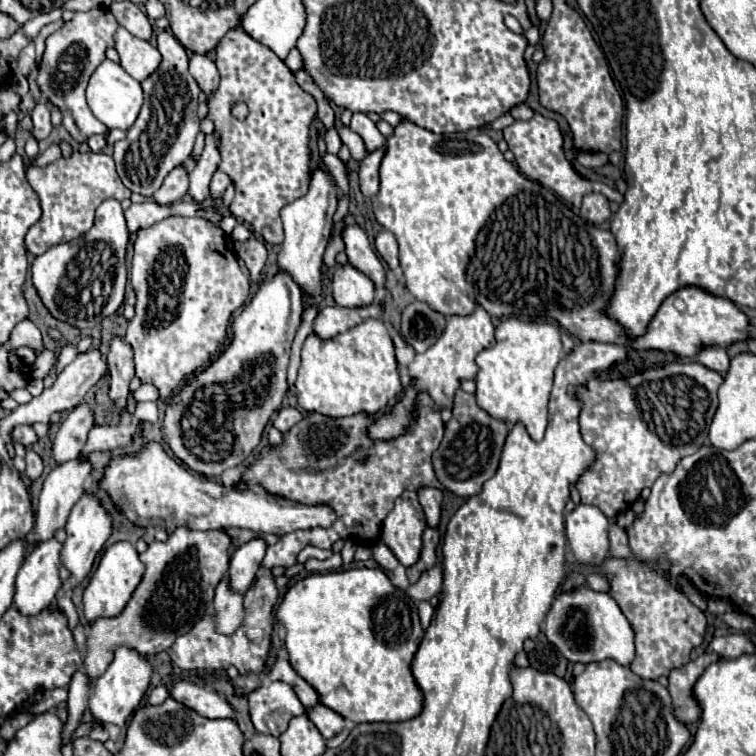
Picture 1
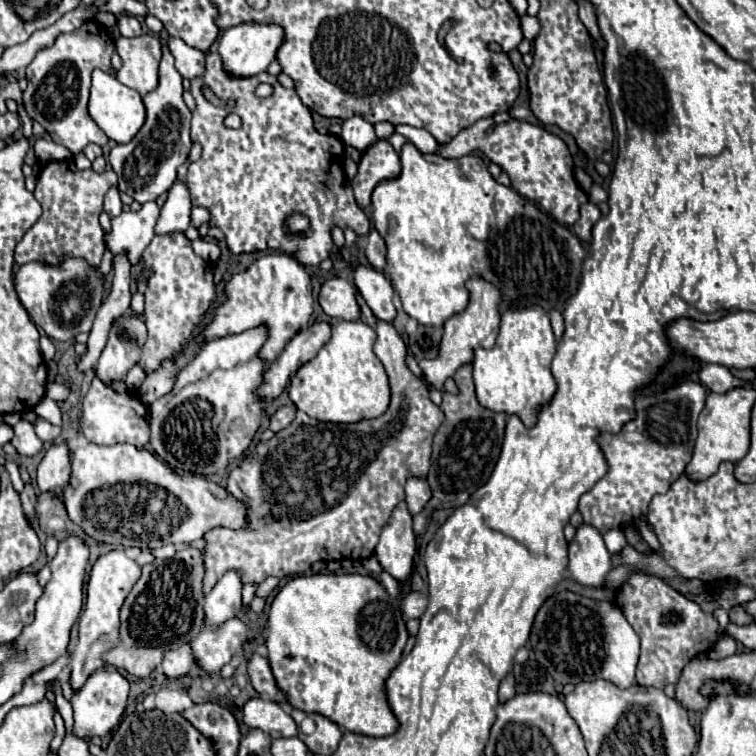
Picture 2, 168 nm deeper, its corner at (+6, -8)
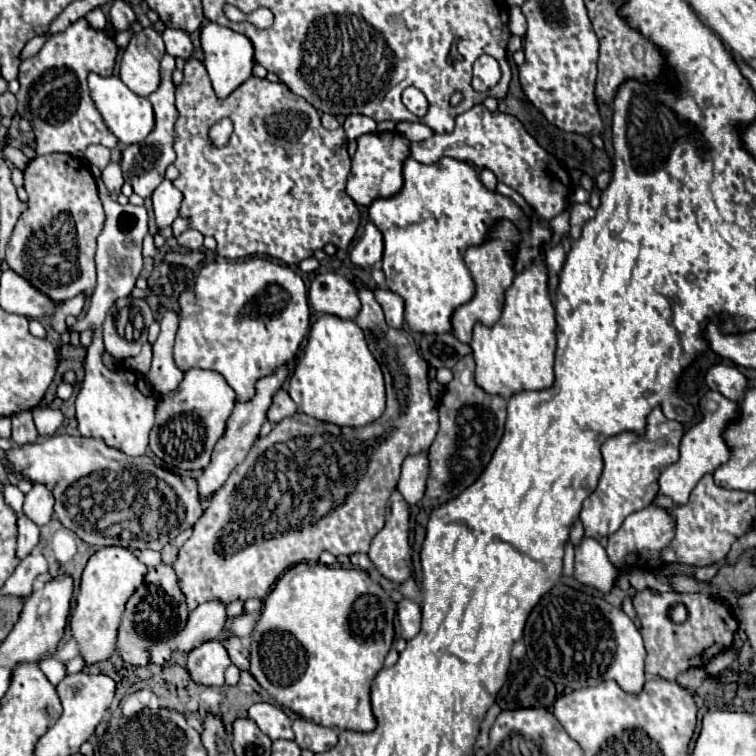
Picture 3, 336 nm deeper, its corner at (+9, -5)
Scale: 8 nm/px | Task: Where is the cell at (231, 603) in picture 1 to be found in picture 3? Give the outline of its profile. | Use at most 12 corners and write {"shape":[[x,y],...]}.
{"shape":[[224,640],[188,654],[192,680],[222,686],[230,656]]}

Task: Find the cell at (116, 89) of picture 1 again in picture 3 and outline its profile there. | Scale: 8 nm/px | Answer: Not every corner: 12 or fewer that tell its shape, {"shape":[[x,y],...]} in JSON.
{"shape":[[88,74],[106,128],[136,144],[154,128],[148,98],[118,76]]}

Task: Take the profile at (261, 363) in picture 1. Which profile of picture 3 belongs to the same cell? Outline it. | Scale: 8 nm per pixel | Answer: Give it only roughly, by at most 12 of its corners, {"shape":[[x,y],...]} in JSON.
{"shape":[[188,368],[158,398],[150,450],[176,470],[204,470],[236,392]]}

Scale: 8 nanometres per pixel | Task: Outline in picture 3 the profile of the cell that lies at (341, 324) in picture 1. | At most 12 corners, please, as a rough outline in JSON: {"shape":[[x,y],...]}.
{"shape":[[282,364],[238,400],[212,462],[198,478],[200,500],[244,460],[274,394],[290,372]]}

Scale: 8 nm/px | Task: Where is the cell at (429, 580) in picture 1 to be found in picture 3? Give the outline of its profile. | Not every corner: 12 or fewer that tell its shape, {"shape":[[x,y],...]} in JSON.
{"shape":[[404,598],[398,602],[402,638],[420,632],[422,608]]}

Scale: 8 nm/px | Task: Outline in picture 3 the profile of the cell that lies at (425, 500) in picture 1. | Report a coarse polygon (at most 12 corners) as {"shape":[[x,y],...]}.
{"shape":[[426,454],[402,464],[398,492],[414,506],[422,500],[428,478]]}

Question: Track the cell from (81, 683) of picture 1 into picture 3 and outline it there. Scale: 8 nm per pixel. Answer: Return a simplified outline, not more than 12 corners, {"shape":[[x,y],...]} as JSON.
{"shape":[[122,546],[94,552],[70,618],[86,666],[112,656],[146,566]]}

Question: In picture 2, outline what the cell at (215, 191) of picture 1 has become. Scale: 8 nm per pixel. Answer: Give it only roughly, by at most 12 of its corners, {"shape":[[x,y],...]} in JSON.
{"shape":[[193,207],[191,225],[199,229],[209,221],[209,211]]}

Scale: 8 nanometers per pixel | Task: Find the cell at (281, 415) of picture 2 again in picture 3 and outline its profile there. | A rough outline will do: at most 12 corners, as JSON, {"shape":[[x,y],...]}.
{"shape":[[286,390],[274,394],[268,422],[278,424],[282,418],[296,414],[294,400]]}

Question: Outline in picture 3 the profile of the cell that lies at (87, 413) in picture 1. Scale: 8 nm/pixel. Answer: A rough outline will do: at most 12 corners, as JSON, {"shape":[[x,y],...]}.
{"shape":[[34,484],[22,512],[38,526],[54,512],[52,490]]}

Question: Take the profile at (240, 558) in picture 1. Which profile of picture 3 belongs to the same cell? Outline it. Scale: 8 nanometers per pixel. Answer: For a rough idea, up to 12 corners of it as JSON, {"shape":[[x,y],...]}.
{"shape":[[208,600],[190,612],[172,648],[190,652],[218,638],[226,604]]}

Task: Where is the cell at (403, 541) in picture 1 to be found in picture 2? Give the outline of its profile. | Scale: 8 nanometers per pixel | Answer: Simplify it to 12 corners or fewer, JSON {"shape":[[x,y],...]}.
{"shape":[[401,501],[375,547],[381,567],[397,581],[413,569],[413,517]]}

